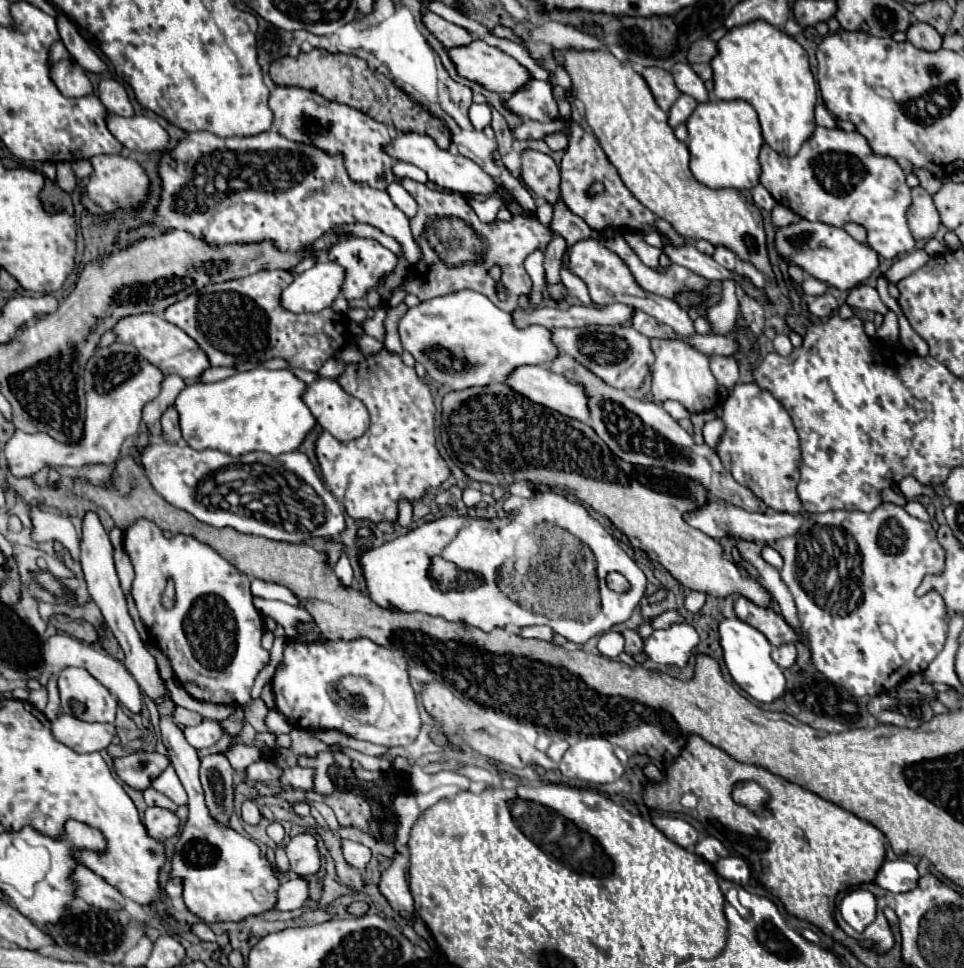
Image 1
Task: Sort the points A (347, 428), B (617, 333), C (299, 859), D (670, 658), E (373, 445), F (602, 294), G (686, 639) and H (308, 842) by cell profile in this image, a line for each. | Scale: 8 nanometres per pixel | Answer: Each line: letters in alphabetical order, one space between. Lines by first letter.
A
B
C H
D G
E
F

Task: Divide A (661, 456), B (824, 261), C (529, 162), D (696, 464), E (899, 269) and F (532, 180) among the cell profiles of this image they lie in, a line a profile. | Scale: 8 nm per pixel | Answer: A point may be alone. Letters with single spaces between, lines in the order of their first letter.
A D
B
C F
E

